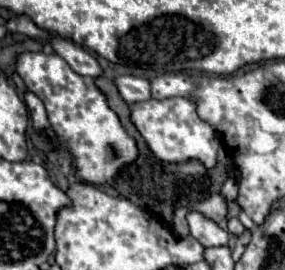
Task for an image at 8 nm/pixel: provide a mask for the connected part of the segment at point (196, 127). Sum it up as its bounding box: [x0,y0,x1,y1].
[132,97,220,167]

